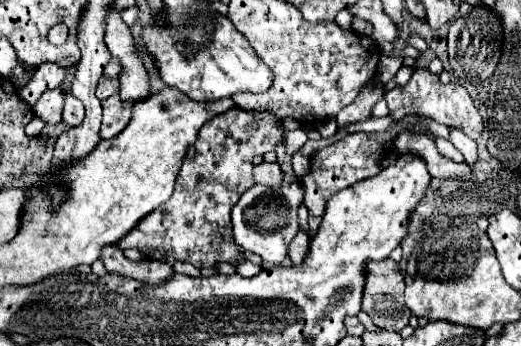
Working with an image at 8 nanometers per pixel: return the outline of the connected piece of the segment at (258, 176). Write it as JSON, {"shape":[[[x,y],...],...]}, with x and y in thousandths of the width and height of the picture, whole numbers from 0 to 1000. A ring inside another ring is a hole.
{"shape":[[[501,468],[486,486],[486,514],[493,532],[509,538],[539,538],[543,526],[543,491],[536,468]]]}

